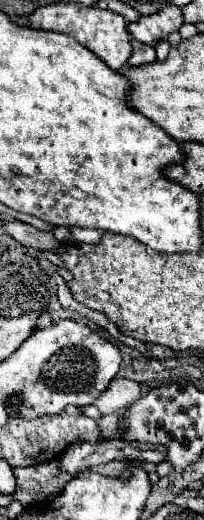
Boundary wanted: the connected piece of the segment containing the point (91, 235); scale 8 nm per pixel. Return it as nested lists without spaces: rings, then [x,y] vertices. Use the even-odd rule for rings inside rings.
[[[70,227],[70,235],[74,241],[82,243],[98,243],[102,237],[102,231],[98,229],[84,229],[84,227]]]

